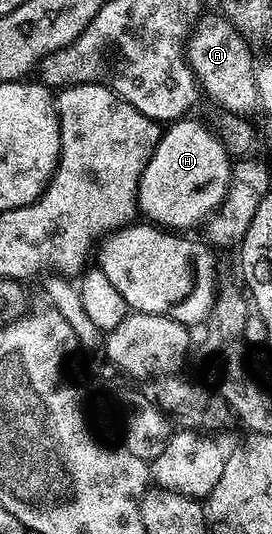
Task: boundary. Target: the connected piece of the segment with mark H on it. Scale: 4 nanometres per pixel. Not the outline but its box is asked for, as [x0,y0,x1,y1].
[137,119,231,230]

